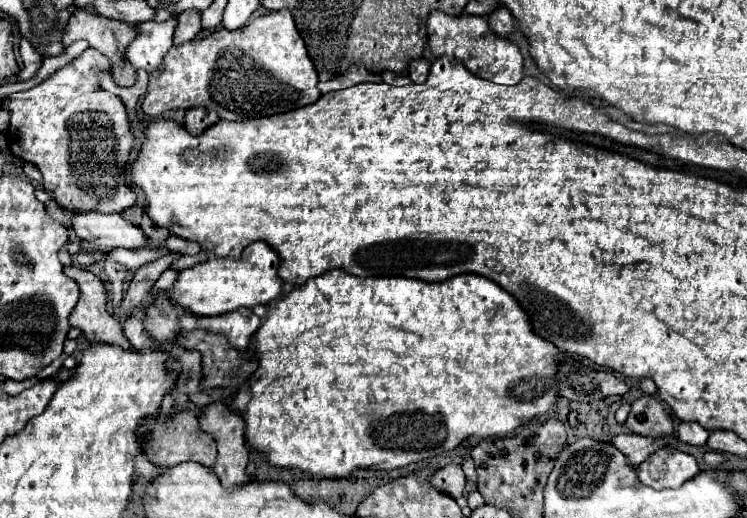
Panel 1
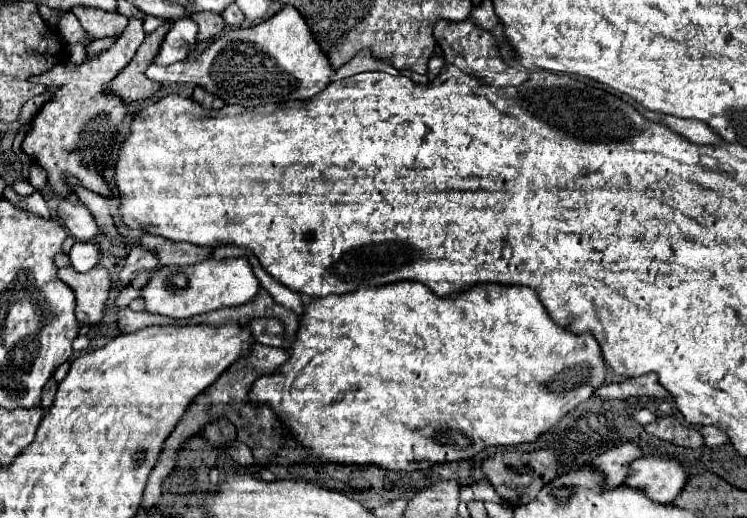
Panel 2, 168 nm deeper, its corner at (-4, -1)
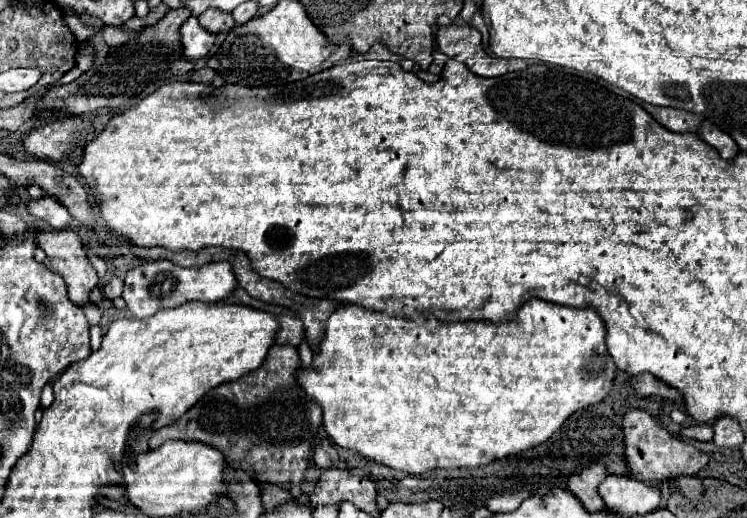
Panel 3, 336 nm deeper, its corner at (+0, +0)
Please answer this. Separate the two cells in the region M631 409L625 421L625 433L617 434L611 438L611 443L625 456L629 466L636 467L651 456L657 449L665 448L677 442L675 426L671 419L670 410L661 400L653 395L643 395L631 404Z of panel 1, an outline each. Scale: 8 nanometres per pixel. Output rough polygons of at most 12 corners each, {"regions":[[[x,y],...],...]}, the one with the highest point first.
{"regions":[[[645,394],[634,401],[626,432],[675,437],[670,410]],[[621,433],[611,443],[636,467],[676,437]]]}

